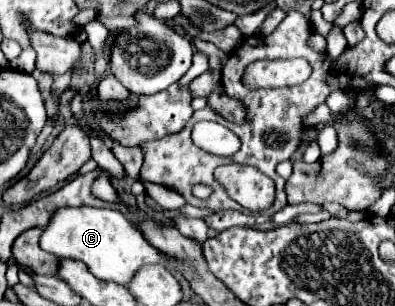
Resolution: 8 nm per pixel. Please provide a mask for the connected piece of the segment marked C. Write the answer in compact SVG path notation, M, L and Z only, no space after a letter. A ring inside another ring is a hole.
M62 207L58 209L48 225L42 229L40 247L56 257L70 257L84 261L94 277L102 281L114 281L128 285L136 269L148 263L160 263L174 267L174 261L154 249L144 235L116 209L98 209L98 207Z

